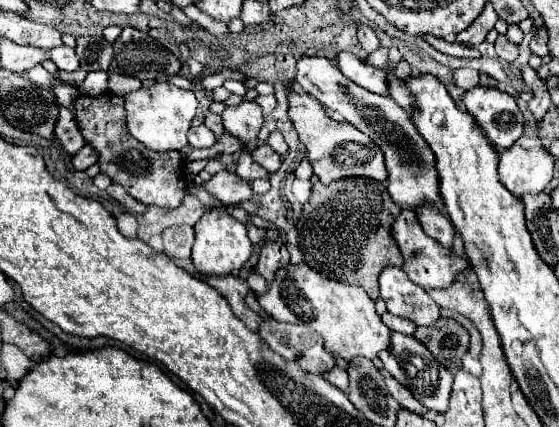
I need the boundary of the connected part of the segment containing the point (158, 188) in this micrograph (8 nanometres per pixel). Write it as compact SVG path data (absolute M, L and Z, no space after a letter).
M112 93L100 97L80 95L76 101L76 121L80 123L80 131L86 143L90 143L100 153L98 159L100 171L106 173L114 183L122 185L134 199L138 199L144 205L154 205L164 209L176 209L182 205L182 199L186 195L186 173L180 153L148 151L148 147L132 139L126 127L122 97Z

